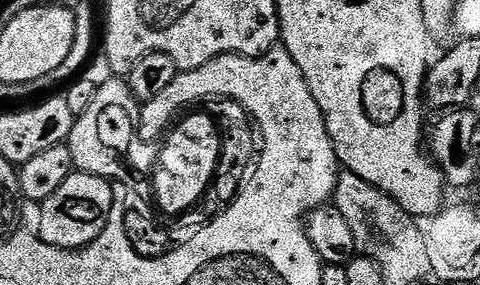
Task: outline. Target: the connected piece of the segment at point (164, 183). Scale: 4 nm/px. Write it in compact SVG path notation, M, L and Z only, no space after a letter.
M194 117L180 129L174 129L170 139L166 139L166 147L154 147L154 157L150 209L178 211L188 207L198 193L218 191L218 169L212 169L216 159L216 133L208 119Z

